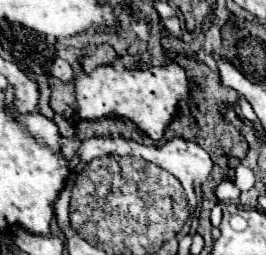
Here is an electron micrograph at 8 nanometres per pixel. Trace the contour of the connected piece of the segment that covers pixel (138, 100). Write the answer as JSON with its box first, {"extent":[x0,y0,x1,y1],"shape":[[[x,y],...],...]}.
{"extent":[74,61,192,141],"shape":[[[168,61],[160,67],[112,67],[98,65],[94,71],[86,73],[80,69],[74,75],[74,95],[76,95],[76,119],[80,121],[100,121],[108,117],[122,117],[146,133],[150,139],[160,141],[166,127],[178,115],[178,103],[192,93],[192,81],[184,67],[176,61]]]}

